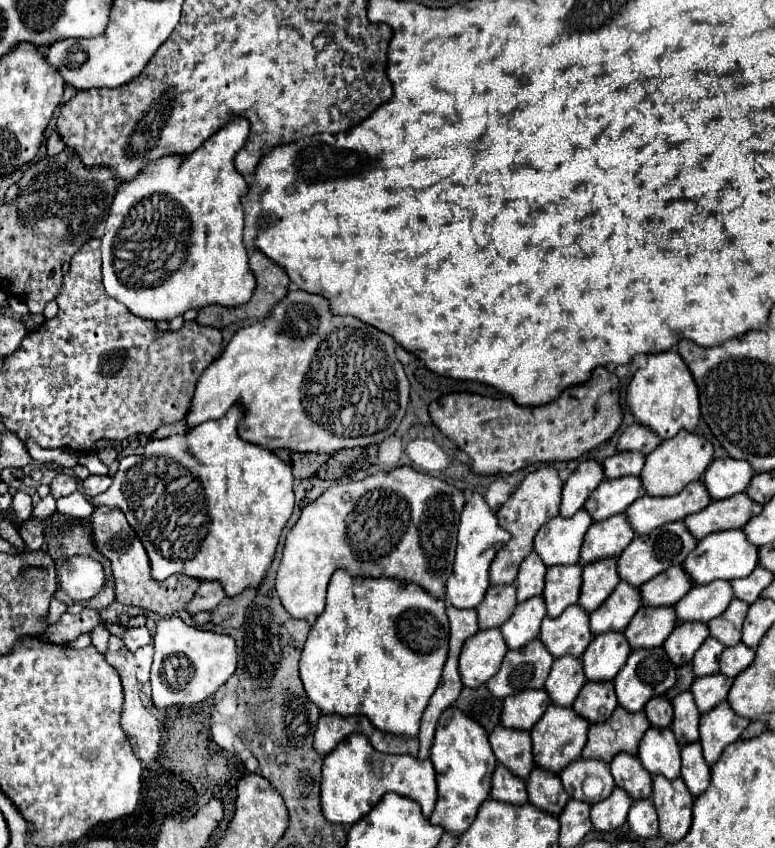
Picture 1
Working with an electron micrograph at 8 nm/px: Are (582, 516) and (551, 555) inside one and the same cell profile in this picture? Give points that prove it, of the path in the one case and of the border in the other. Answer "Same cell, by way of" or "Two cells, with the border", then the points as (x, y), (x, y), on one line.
Same cell, by way of (567, 537)

